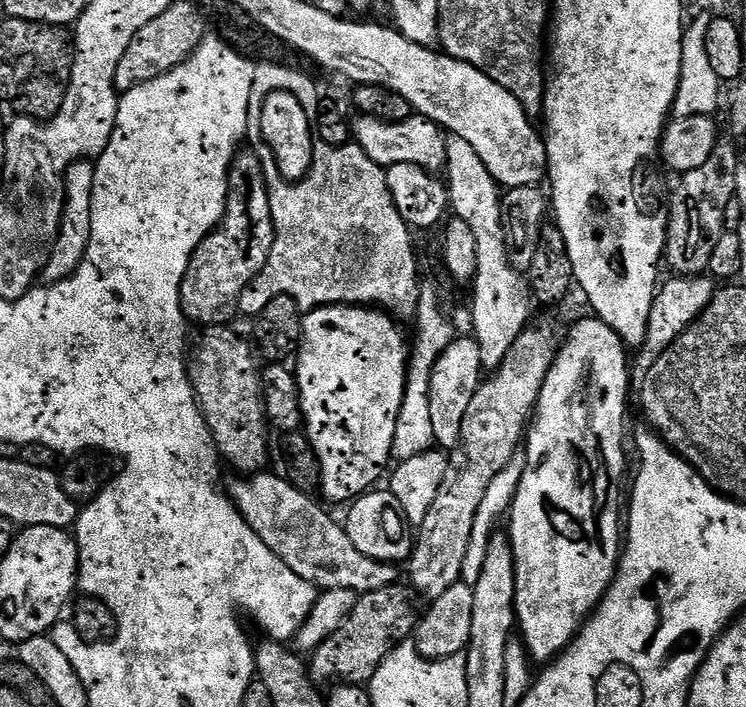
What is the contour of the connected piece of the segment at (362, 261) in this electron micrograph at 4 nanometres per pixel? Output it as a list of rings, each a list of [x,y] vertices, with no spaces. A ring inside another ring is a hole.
[[[345,142],[339,147],[333,148],[328,147],[327,144],[319,143],[312,155],[312,168],[303,180],[295,182],[287,180],[274,181],[276,168],[269,172],[268,178],[270,181],[268,186],[270,214],[274,222],[274,246],[270,250],[270,258],[266,262],[266,266],[251,280],[242,294],[240,312],[243,315],[246,314],[249,318],[255,318],[259,316],[262,310],[266,310],[266,306],[275,296],[288,296],[301,310],[325,308],[331,304],[350,304],[353,306],[375,306],[377,309],[383,310],[396,318],[401,318],[400,316],[415,317],[416,307],[420,301],[422,281],[416,277],[416,252],[412,249],[414,232],[404,221],[402,214],[398,214],[398,210],[394,206],[392,195],[388,189],[388,173],[385,169],[374,163],[370,158],[366,158],[366,154],[355,142]]]

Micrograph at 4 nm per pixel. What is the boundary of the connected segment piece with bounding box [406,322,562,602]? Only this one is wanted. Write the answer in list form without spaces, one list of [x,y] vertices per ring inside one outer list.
[[[529,323],[510,346],[502,363],[489,375],[492,377],[489,380],[487,377],[474,398],[470,398],[466,418],[462,418],[460,444],[451,453],[438,494],[434,494],[434,502],[430,510],[426,510],[426,518],[418,525],[412,555],[406,561],[407,583],[424,602],[442,598],[450,586],[461,583],[466,572],[466,550],[470,546],[478,506],[482,506],[482,498],[490,482],[494,482],[497,474],[512,461],[521,447],[526,425],[536,411],[536,399],[546,382],[550,366],[560,353],[561,343],[561,333],[556,333],[554,325]]]

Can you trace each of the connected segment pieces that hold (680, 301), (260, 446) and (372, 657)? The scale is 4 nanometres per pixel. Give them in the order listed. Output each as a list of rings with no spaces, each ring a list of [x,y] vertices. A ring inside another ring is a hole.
[[[679,274],[671,277],[659,285],[656,290],[656,297],[650,306],[650,322],[646,326],[646,338],[635,353],[634,359],[630,364],[630,376],[633,381],[642,382],[646,378],[646,374],[650,370],[650,366],[654,366],[654,362],[660,357],[671,344],[676,341],[690,325],[698,320],[706,310],[706,306],[710,306],[713,296],[716,295],[718,288],[714,283],[713,277],[708,274],[699,276],[681,276]]]
[[[208,326],[208,327],[205,327],[203,329],[203,331],[201,331],[201,332],[204,332],[204,333],[201,334],[200,341],[198,341],[197,344],[196,344],[196,341],[195,341],[194,347],[191,349],[190,355],[187,357],[187,361],[188,361],[188,378],[192,382],[192,389],[194,390],[194,394],[196,395],[196,400],[200,404],[200,413],[204,416],[205,422],[208,423],[208,428],[210,429],[210,431],[212,431],[213,438],[216,439],[216,450],[217,450],[217,452],[220,453],[221,457],[223,457],[223,459],[225,461],[227,461],[227,463],[228,463],[228,460],[229,460],[229,462],[232,463],[233,466],[236,467],[238,471],[240,471],[240,472],[237,472],[237,473],[240,473],[240,474],[259,474],[259,473],[265,471],[265,468],[266,468],[266,465],[267,465],[267,464],[264,464],[264,463],[266,463],[267,460],[268,460],[268,428],[269,428],[269,432],[270,432],[270,424],[269,424],[269,421],[266,419],[266,413],[265,413],[265,410],[264,410],[264,385],[261,384],[261,382],[260,382],[260,372],[258,371],[258,367],[256,368],[255,358],[252,357],[253,349],[250,347],[250,344],[249,344],[250,349],[248,349],[247,342],[244,341],[243,338],[240,337],[239,334],[236,333],[234,329],[235,329],[235,327],[232,327],[232,326]]]
[[[394,583],[382,590],[365,592],[357,599],[346,622],[342,622],[342,626],[334,630],[334,634],[330,634],[311,653],[310,676],[313,681],[321,680],[324,684],[329,683],[328,685],[333,682],[344,686],[367,685],[378,665],[390,654],[390,650],[409,639],[418,623],[418,612],[412,609],[413,593],[407,587],[400,587],[399,583]]]

